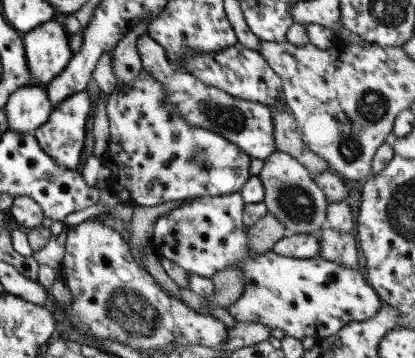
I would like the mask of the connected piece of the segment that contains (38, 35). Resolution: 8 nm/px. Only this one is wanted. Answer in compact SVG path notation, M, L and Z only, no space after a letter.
M54 20L22 34L22 49L32 76L29 85L44 87L67 66L73 53L67 36L64 26Z

